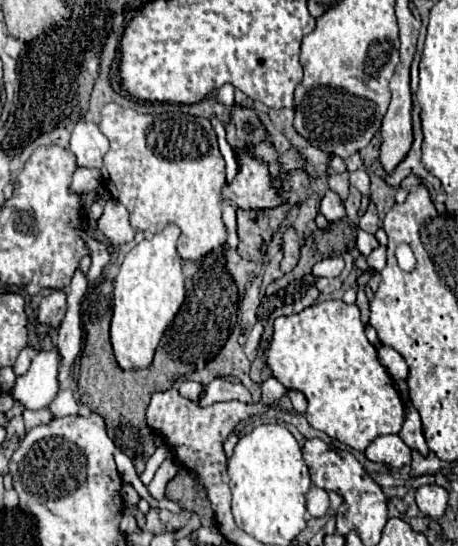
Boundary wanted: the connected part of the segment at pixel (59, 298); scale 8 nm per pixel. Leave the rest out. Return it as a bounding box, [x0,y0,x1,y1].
[39,291,67,327]

